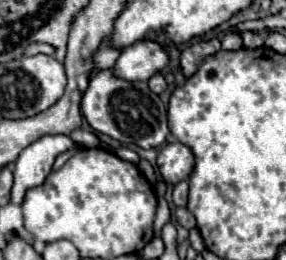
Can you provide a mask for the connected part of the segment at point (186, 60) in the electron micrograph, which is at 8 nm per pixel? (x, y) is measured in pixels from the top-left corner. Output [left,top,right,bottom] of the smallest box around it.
[180,39,220,77]

